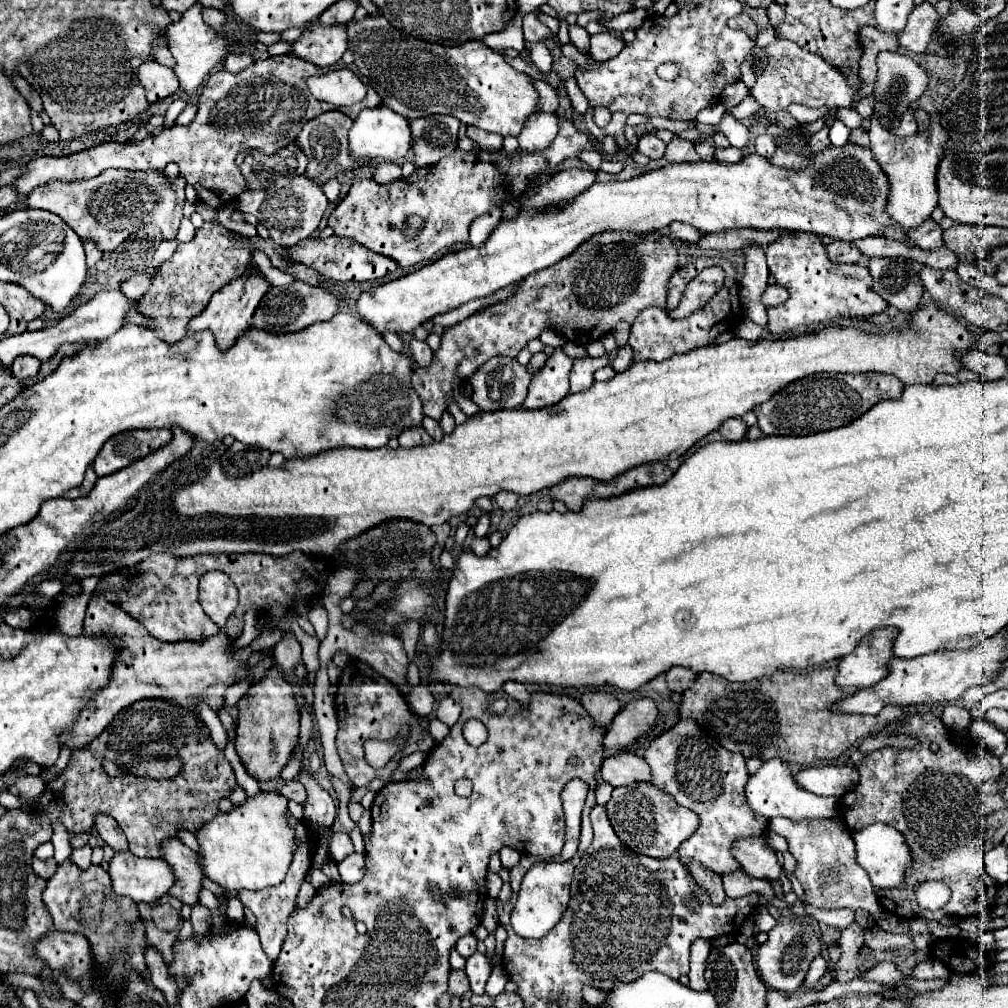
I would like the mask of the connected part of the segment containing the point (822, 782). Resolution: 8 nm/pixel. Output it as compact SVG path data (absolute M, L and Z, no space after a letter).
M825 765L809 767L793 775L795 783L801 789L807 789L817 795L835 795L843 797L853 785L857 785L857 769L847 765Z

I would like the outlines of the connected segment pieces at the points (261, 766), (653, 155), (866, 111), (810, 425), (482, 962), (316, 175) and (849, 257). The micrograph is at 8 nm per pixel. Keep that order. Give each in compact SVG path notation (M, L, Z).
M273 667L265 673L261 681L249 687L249 691L239 699L239 719L237 719L237 755L245 765L247 773L269 783L281 777L283 767L291 759L293 747L299 737L299 711L293 699L293 687L283 679L283 675Z
M645 135L645 137L639 137L639 145L637 149L647 155L649 159L661 159L665 155L665 143L653 135Z
M873 95L863 97L863 99L857 103L855 109L857 109L859 115L865 119L865 121L863 121L863 129L869 129L869 119L871 119L871 115L873 115Z
M813 373L807 379L791 381L753 411L759 419L757 425L765 435L809 435L843 427L859 419L875 403L899 399L901 393L901 381L883 373Z
M475 951L469 959L467 959L467 965L465 965L465 973L471 981L471 991L475 995L481 995L485 993L485 983L491 975L491 965L487 961L487 957L479 951Z
M341 111L321 113L321 117L313 117L313 121L307 121L303 125L301 133L297 135L297 145L303 149L303 153L309 159L307 177L311 181L323 185L325 181L337 177L339 173L357 167L357 163L353 163L349 159L349 153L347 153L347 133L349 133L351 125L353 125L353 121L345 113L341 113Z
M833 241L827 245L827 255L833 263L865 263L861 251L849 241Z

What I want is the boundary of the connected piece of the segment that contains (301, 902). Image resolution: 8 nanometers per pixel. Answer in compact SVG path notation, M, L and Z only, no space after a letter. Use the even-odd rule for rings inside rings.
M304 881L301 885L295 908L299 909L301 907L305 907L305 905L307 905L309 901L311 901L313 895L315 894L315 891L316 889L314 889L314 887L310 883Z

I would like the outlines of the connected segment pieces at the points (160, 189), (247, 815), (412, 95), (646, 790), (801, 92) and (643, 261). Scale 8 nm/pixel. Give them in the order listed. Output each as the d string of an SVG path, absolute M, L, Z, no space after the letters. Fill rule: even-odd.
M107 169L99 173L93 179L73 181L73 183L61 183L51 181L49 185L39 185L29 193L27 207L31 209L45 209L55 215L59 215L81 239L91 239L99 245L101 251L113 251L117 249L139 225L153 223L161 229L163 239L173 239L177 235L179 223L181 223L181 209L185 205L185 197L181 197L185 189L185 179L177 177L175 181L169 181L169 177L163 171L125 171L125 169Z
M259 791L241 805L233 805L229 813L219 813L213 821L195 831L199 853L197 861L211 881L227 891L265 889L285 879L295 849L295 831L285 821L287 799L277 791Z
M365 15L359 21L347 23L347 47L359 71L381 95L383 105L407 119L443 113L485 131L519 135L527 115L535 113L537 93L531 79L515 71L501 53L479 39L447 47L409 37L399 29L395 31L383 15Z
M653 783L623 785L613 789L611 801L607 803L607 815L617 837L629 849L653 859L667 859L677 853L679 845L689 839L699 825L699 817L691 809L677 805L669 793L661 793L661 789Z
M775 39L775 43L767 45L767 69L761 77L757 77L751 95L757 99L757 103L767 111L783 111L791 103L799 103L805 107L853 107L859 99L859 91L863 89L863 81L859 79L857 85L853 85L841 69L835 65L829 65L823 57L817 57L815 53L809 53L807 49L801 49L793 41Z
M633 231L593 235L567 259L517 283L509 299L487 305L443 331L441 347L433 353L431 365L425 369L417 367L411 379L413 389L421 397L423 413L439 421L447 411L447 397L455 391L455 379L465 385L469 377L495 355L517 357L527 341L539 337L545 329L561 333L571 343L589 345L611 333L619 321L631 325L647 307L667 309L669 277L673 277L677 269L679 253L669 237L659 233L637 235Z

